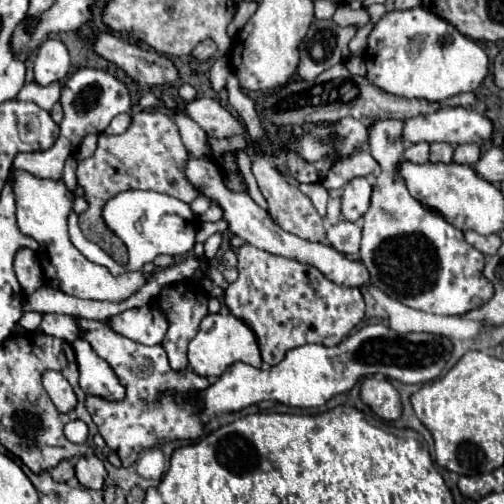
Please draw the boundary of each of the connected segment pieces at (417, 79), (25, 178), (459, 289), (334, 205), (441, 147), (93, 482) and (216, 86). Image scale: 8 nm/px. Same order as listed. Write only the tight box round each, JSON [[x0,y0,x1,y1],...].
[[365,8,489,102],[11,170,145,302],[361,118,493,314],[327,196,341,224],[431,142,453,162],[75,454,107,490],[209,56,229,92]]

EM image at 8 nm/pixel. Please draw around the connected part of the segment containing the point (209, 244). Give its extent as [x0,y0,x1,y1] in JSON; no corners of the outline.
[205,232,223,258]

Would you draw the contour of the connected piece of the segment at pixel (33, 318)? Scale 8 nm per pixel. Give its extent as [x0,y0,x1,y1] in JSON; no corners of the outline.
[19,310,43,330]

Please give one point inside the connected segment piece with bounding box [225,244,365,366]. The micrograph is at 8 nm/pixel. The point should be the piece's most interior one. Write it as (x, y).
(287, 305)

